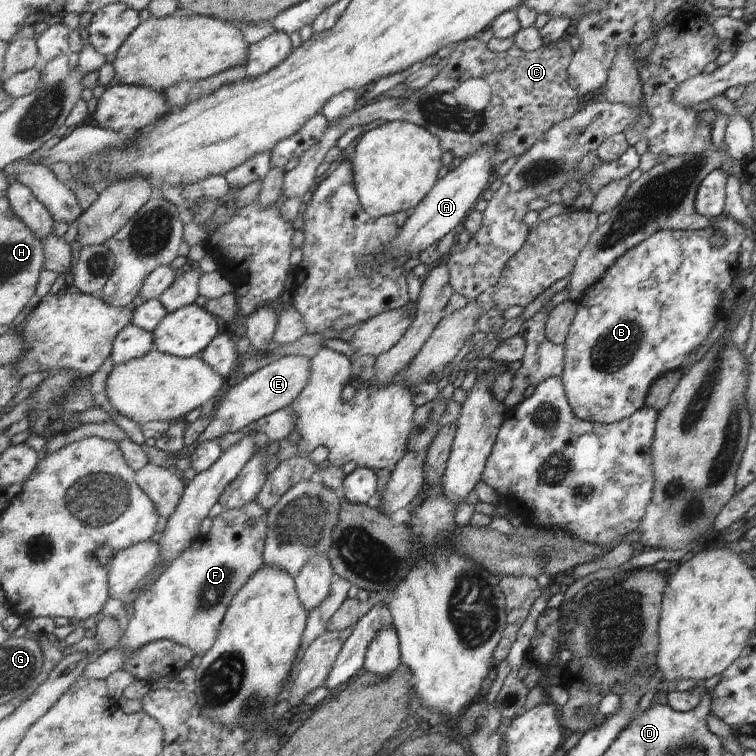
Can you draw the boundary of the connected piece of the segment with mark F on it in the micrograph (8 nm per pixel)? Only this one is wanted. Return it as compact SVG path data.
M251 501L241 508L223 509L212 519L212 526L204 536L196 537L193 544L183 551L160 574L153 586L135 600L134 613L118 647L105 651L101 656L94 656L88 664L83 677L105 680L113 672L123 669L131 654L141 650L146 644L169 639L177 644L191 648L195 654L202 658L215 646L219 631L222 628L223 619L226 618L230 604L242 590L245 583L266 564L264 552L266 550L266 538L269 532L268 510L257 501Z

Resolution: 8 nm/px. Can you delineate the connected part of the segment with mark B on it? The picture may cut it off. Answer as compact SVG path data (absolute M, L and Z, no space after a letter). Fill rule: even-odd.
M722 215L719 220L708 219L708 226L696 231L654 232L616 260L606 275L577 302L577 314L568 326L562 379L571 408L577 416L599 424L626 419L645 406L645 398L655 379L679 368L705 336L713 336L726 313L719 305L719 296L741 270L737 262L737 248L748 234L739 222ZM719 229L724 243L718 247L709 246L708 236L719 233Z

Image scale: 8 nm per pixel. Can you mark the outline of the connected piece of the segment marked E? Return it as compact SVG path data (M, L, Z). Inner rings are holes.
M287 355L280 358L261 370L252 374L246 381L235 385L226 395L220 403L215 407L215 418L213 418L211 426L201 435L200 442L211 441L218 439L219 436L230 432L237 432L242 428L245 428L251 423L257 422L259 419L273 414L278 410L290 407L295 399L302 394L303 389L310 383L312 373L312 359L305 355Z

